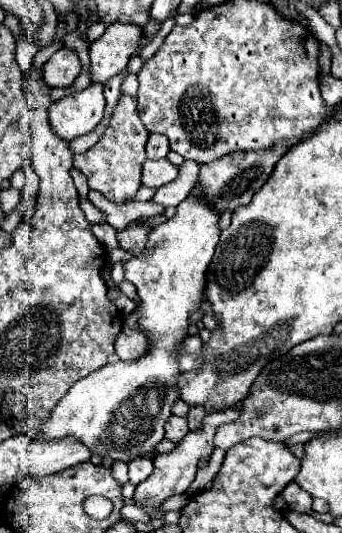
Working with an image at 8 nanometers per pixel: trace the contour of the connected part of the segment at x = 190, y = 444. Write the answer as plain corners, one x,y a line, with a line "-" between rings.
225,409
225,411
219,411
219,413
213,413
213,415
207,415
203,419
203,429
201,431
195,431
195,433
187,433
187,437
183,437
181,443
177,443
177,447
171,451
171,453
165,453
165,455
157,455
153,459
155,463
155,469
153,473
137,485
135,489
135,495
133,495
133,501
137,507
141,507
149,517
155,517
155,513
159,511
161,503
167,499
167,497
173,497
173,495
181,495
187,491
187,487
193,483
195,479
195,471
197,471
197,461
201,457
209,457
213,453
213,435
215,435
215,429
227,421
235,421
235,417
239,415
237,409

